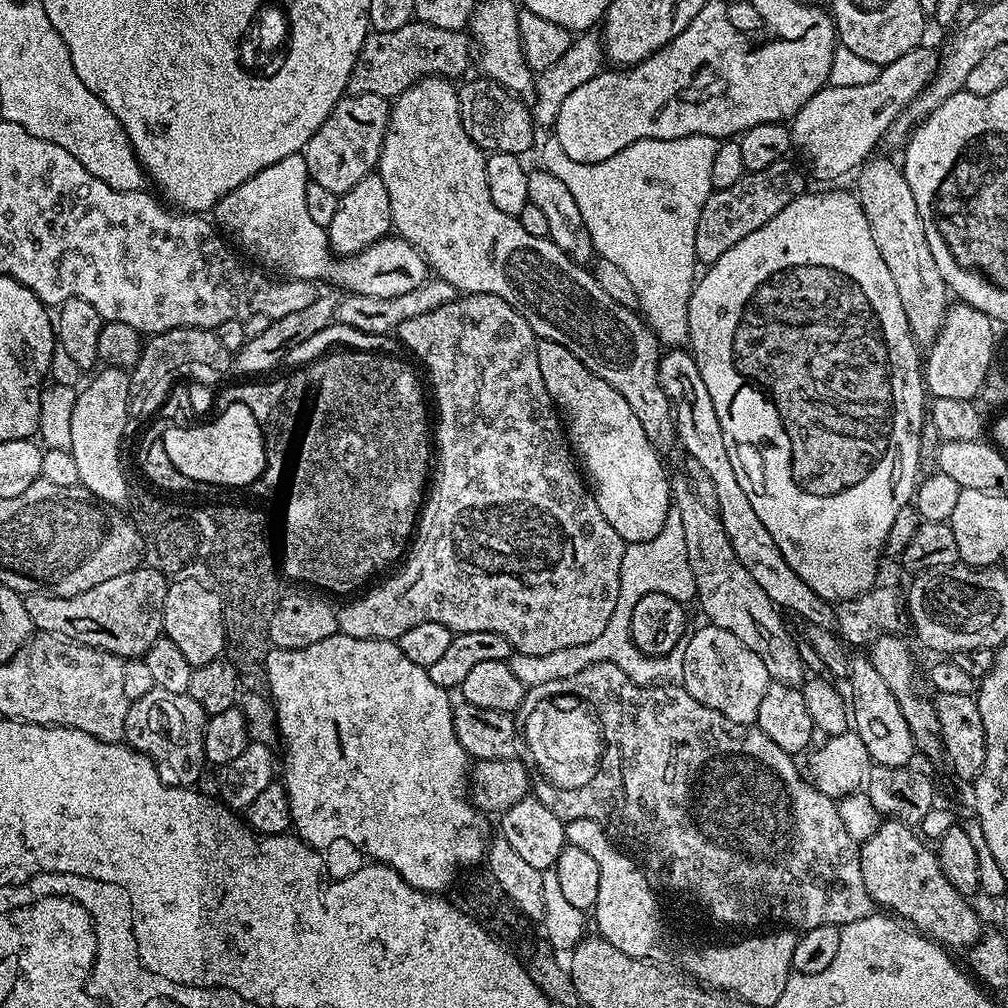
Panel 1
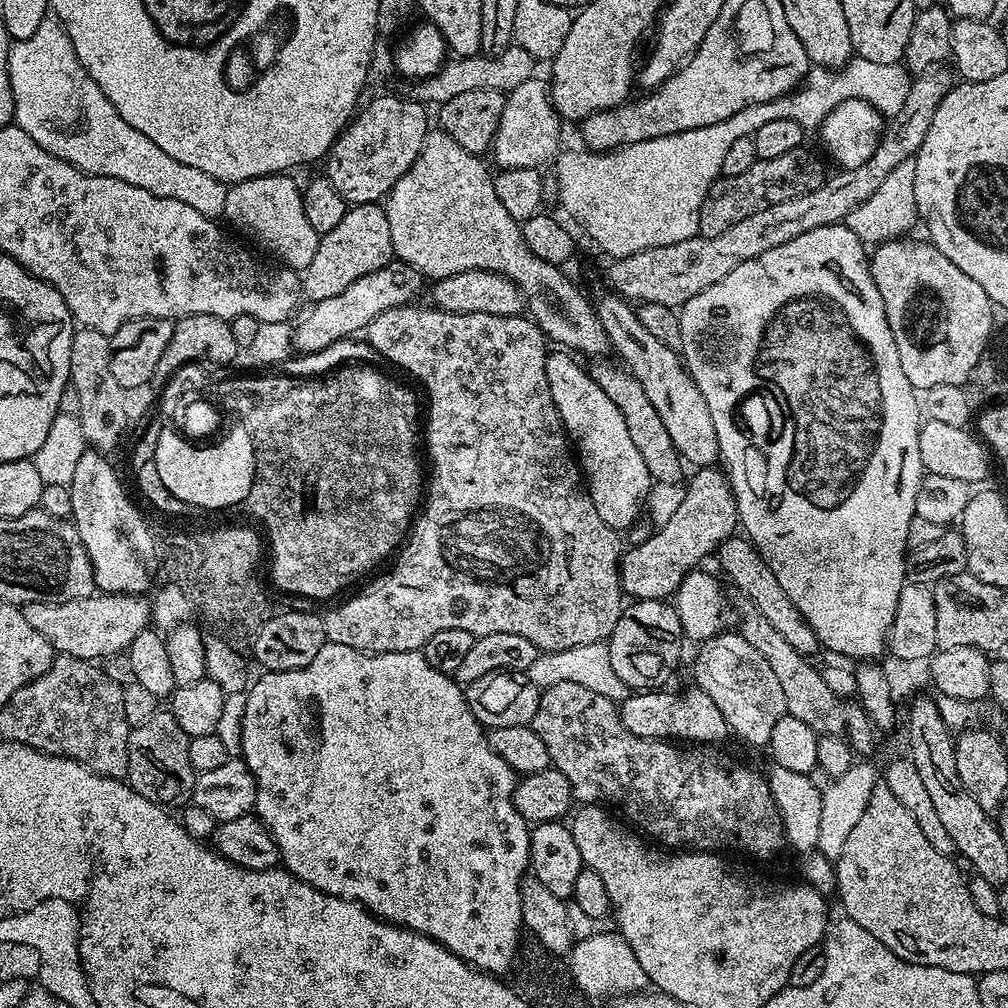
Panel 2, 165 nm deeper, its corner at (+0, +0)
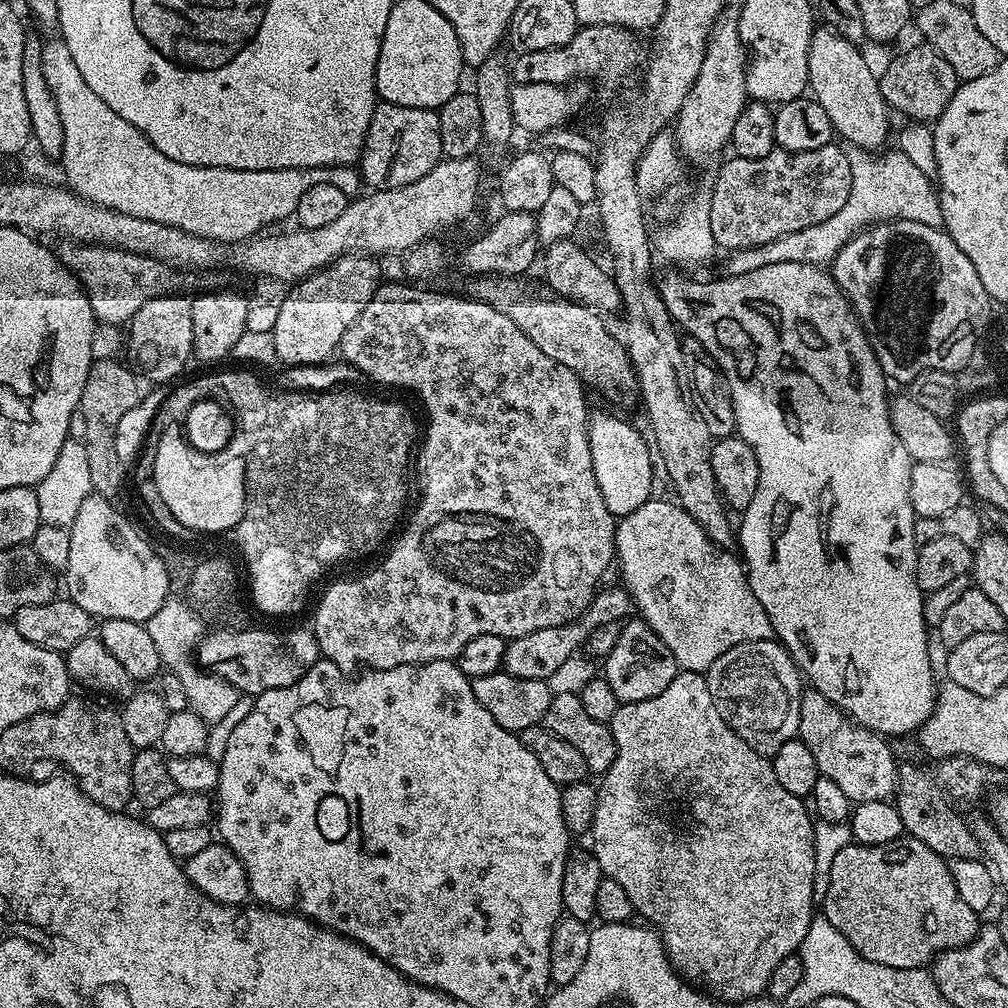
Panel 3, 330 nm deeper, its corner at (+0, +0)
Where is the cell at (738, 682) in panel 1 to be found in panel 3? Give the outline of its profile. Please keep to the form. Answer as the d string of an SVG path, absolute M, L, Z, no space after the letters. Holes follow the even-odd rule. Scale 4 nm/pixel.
M770 639L734 646L708 667L706 679L720 717L736 731L738 738L745 740L759 756L771 758L778 750L782 750L782 746L786 746L786 742L797 739L802 673L783 644Z

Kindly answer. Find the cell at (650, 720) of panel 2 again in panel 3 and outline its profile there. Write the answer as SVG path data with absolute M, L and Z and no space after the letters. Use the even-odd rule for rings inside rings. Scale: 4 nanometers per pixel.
M677 671L676 677L670 686L666 686L666 690L662 690L662 694L654 694L654 698L646 698L642 702L621 703L619 707L610 719L616 757L599 777L600 784L596 788L596 809L590 833L591 854L598 858L601 873L626 890L635 915L645 916L640 918L660 933L660 941L668 952L668 961L685 980L703 986L728 1006L738 1006L743 1000L763 997L768 990L770 974L774 974L778 962L799 953L800 943L806 938L806 930L810 930L814 915L812 903L817 899L814 894L814 820L809 805L783 788L774 775L771 759L759 756L720 717L712 701L708 681L701 673Z

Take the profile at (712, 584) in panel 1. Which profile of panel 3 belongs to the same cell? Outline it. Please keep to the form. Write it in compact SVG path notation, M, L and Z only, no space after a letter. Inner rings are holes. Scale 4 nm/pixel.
M804 690L800 693L798 738L810 749L810 754L814 754L814 762L818 762L820 775L830 778L830 782L835 782L841 788L842 794L846 794L846 798L852 800L853 805L888 800L895 793L898 757L893 752L891 743L877 732L871 732L868 728L855 724L842 709L834 706L834 702L822 698L822 694L815 690Z

